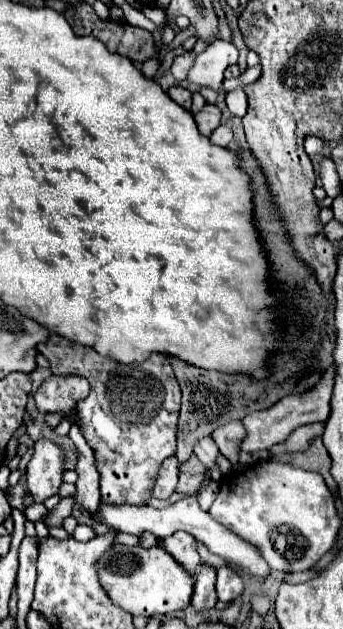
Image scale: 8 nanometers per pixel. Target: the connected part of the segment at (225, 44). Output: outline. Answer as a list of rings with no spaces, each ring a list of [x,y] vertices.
[[[217,39],[201,55],[197,55],[195,65],[189,71],[189,81],[203,87],[219,89],[223,83],[223,73],[229,65],[237,63],[237,47],[229,41]]]

